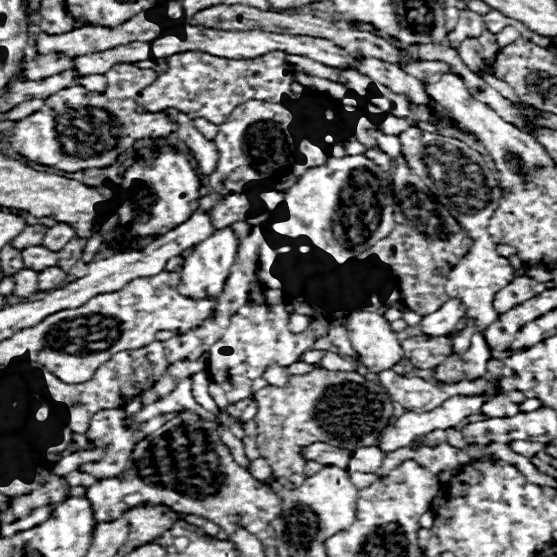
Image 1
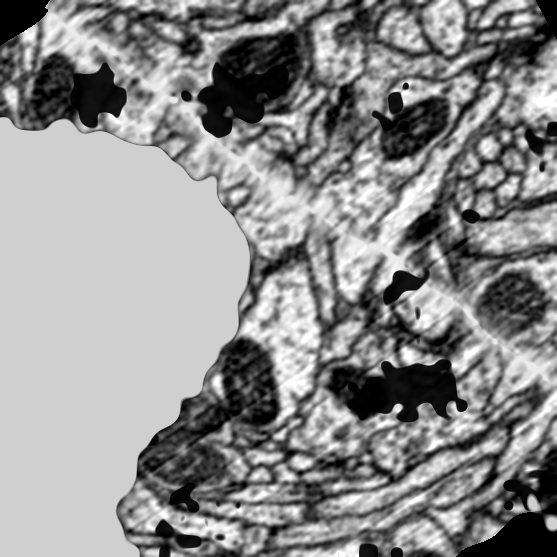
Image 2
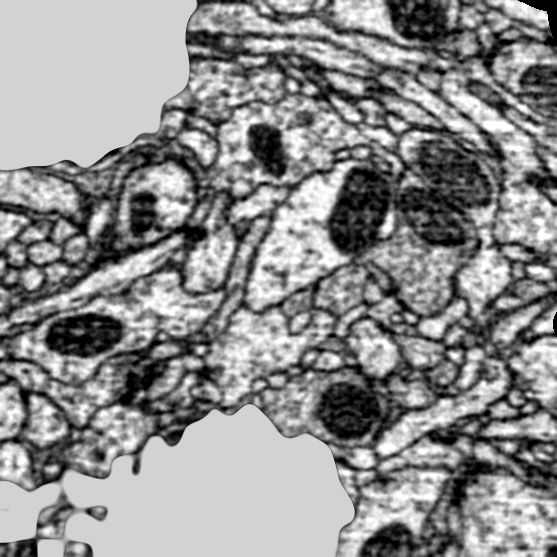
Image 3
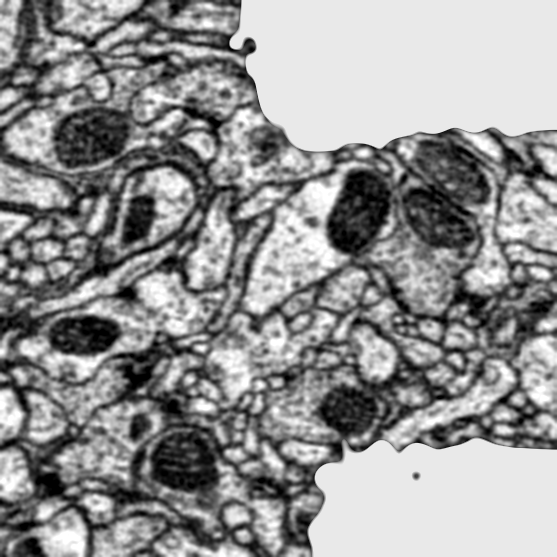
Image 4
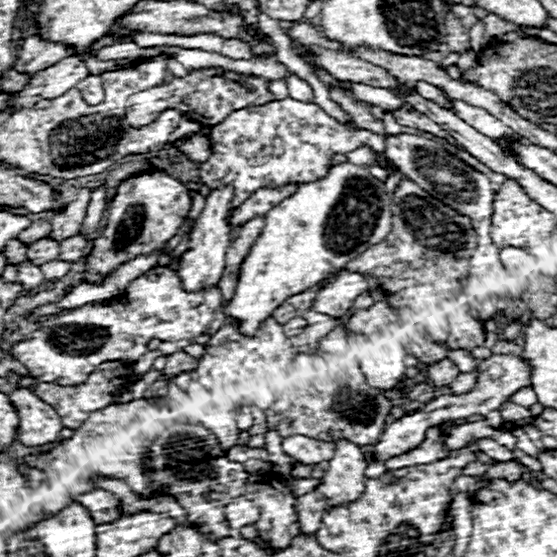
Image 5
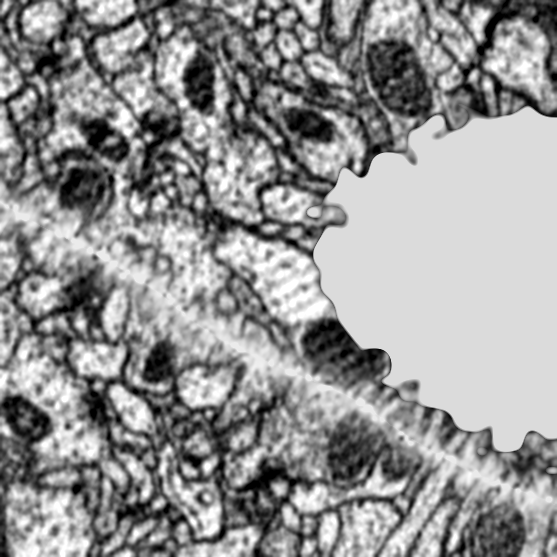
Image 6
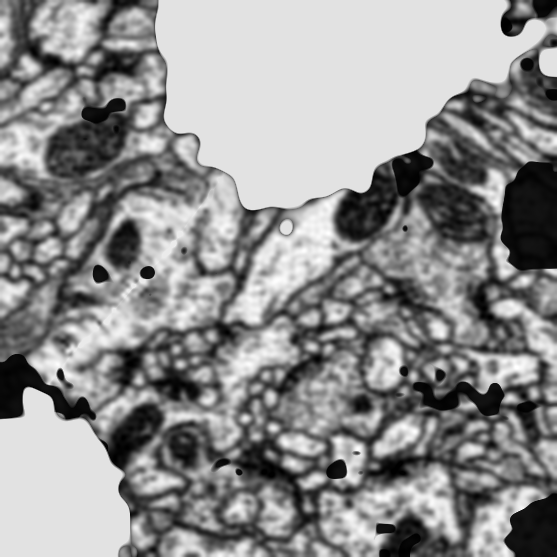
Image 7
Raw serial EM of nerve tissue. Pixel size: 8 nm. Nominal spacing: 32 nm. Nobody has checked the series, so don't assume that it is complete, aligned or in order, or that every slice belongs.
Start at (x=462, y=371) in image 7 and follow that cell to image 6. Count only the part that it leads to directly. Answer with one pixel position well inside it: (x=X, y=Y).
(x=207, y=467)

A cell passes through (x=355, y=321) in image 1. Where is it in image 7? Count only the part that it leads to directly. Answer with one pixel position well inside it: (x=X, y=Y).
(x=384, y=368)

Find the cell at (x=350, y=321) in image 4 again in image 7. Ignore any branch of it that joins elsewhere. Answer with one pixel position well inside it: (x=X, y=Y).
(x=348, y=332)

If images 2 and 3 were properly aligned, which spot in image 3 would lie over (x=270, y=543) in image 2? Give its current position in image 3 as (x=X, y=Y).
(x=420, y=60)

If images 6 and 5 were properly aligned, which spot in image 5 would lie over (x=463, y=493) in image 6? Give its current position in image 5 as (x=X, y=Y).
(x=496, y=123)

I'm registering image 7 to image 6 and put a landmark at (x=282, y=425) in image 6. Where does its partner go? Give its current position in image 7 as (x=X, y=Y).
(x=427, y=285)

